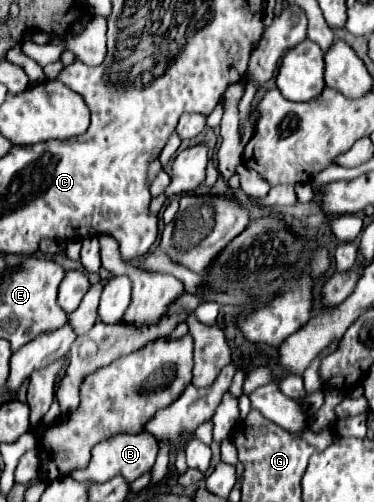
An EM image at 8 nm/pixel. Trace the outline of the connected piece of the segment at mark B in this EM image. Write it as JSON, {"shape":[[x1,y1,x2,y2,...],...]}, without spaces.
{"shape":[[119,434,105,442,99,442,91,452,91,462,83,470,71,470,71,478,77,482,107,482,113,476,123,476,127,482,147,474,157,458,159,444,151,434]]}

